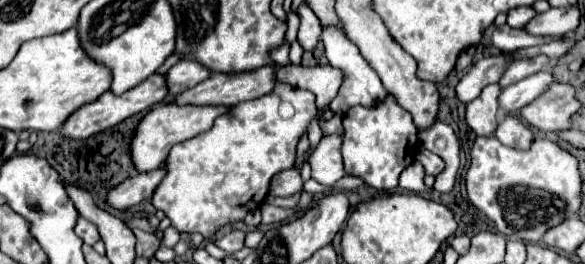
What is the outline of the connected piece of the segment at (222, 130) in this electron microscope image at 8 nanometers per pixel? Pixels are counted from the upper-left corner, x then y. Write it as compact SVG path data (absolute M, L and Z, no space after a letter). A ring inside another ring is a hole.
M276 82L270 94L240 102L214 120L208 132L176 144L164 160L164 178L152 194L152 206L162 210L178 232L200 232L208 240L214 230L238 222L246 212L264 202L270 180L276 172L288 170L296 162L296 146L316 114L314 96ZM280 104L290 104L294 114L284 118Z

